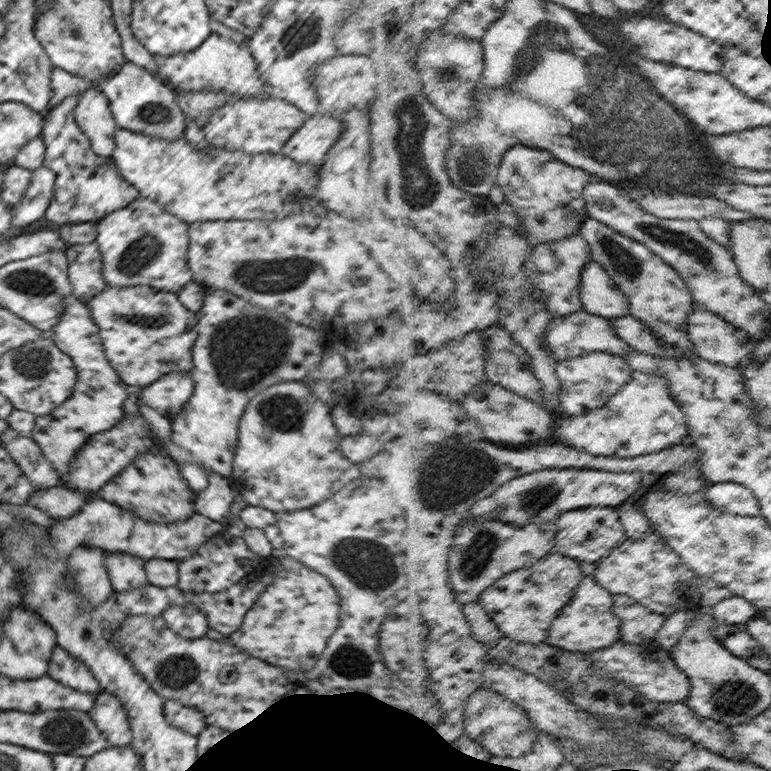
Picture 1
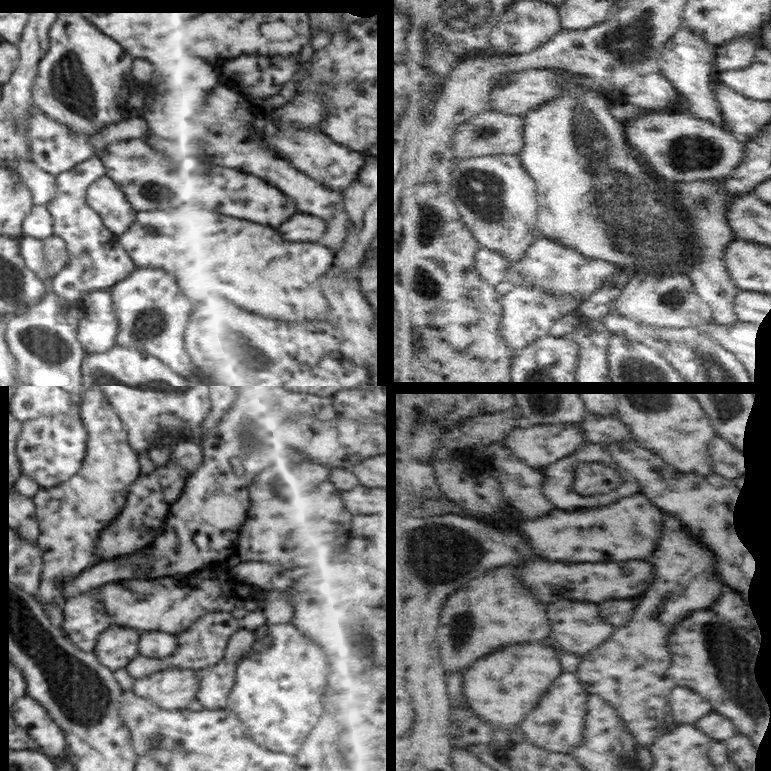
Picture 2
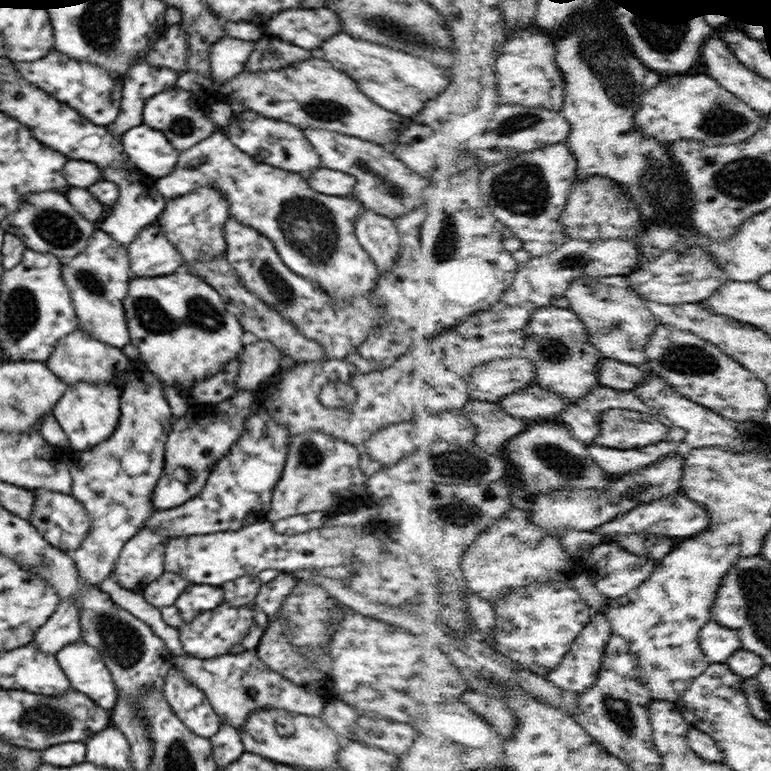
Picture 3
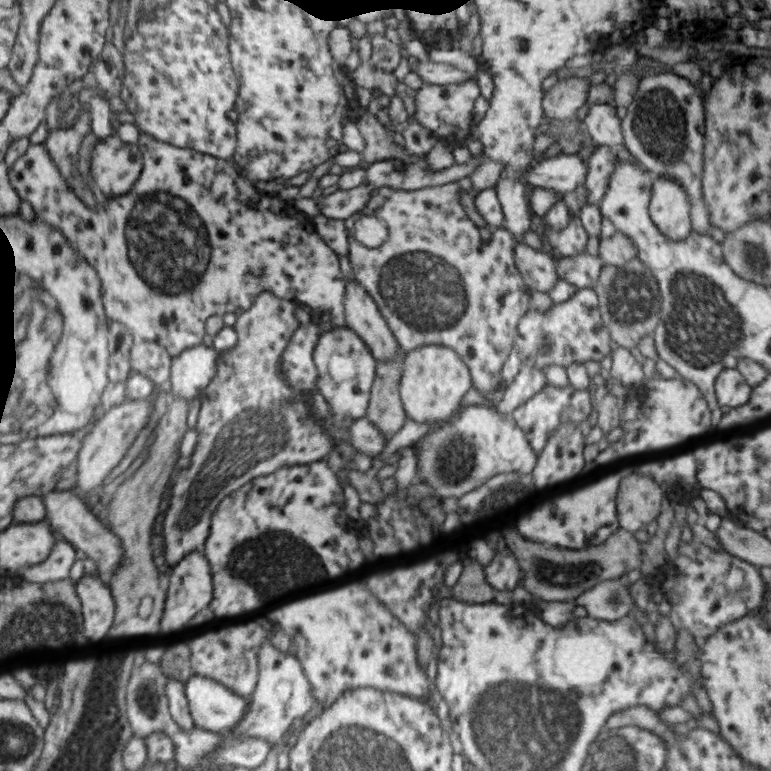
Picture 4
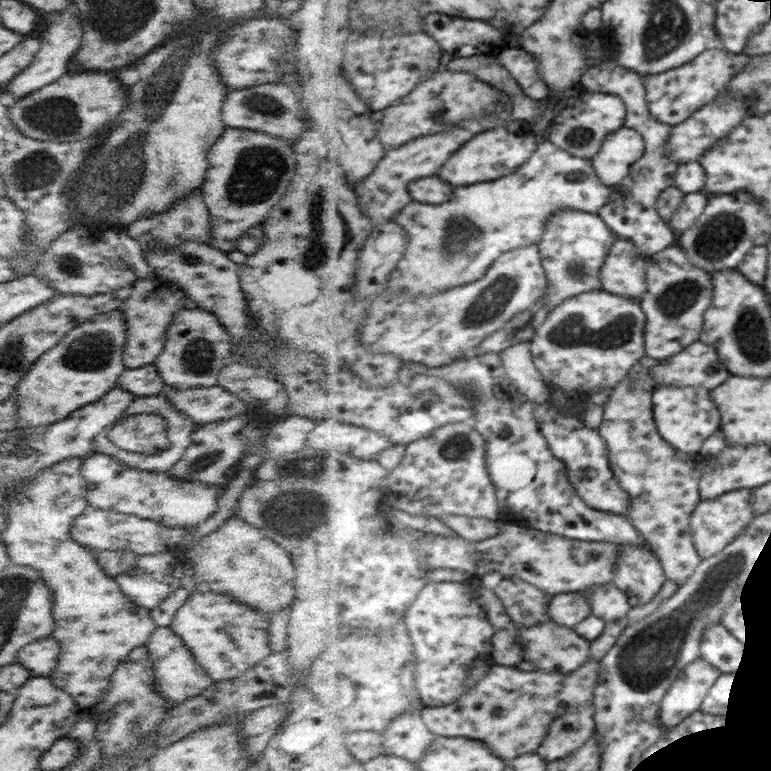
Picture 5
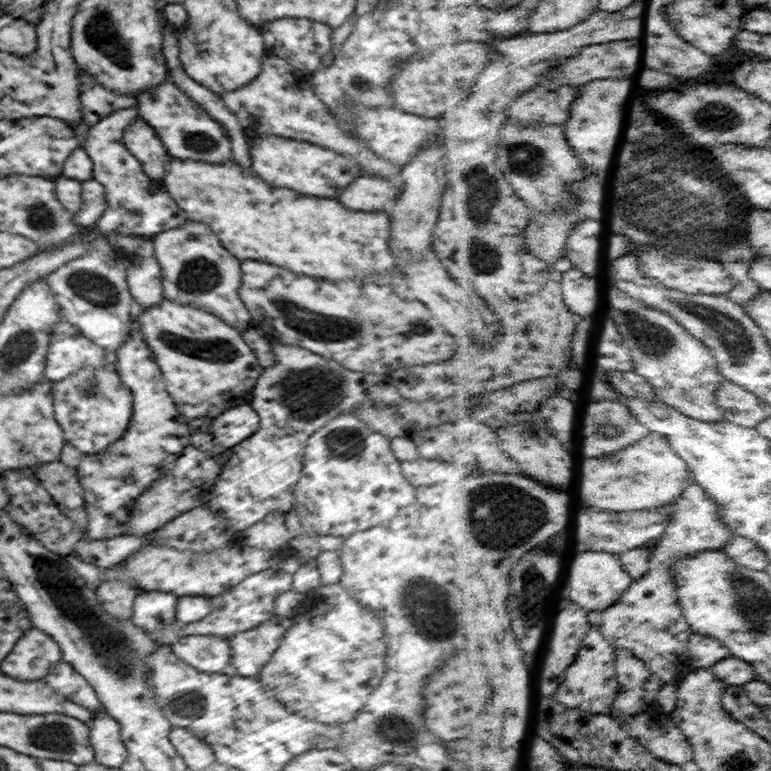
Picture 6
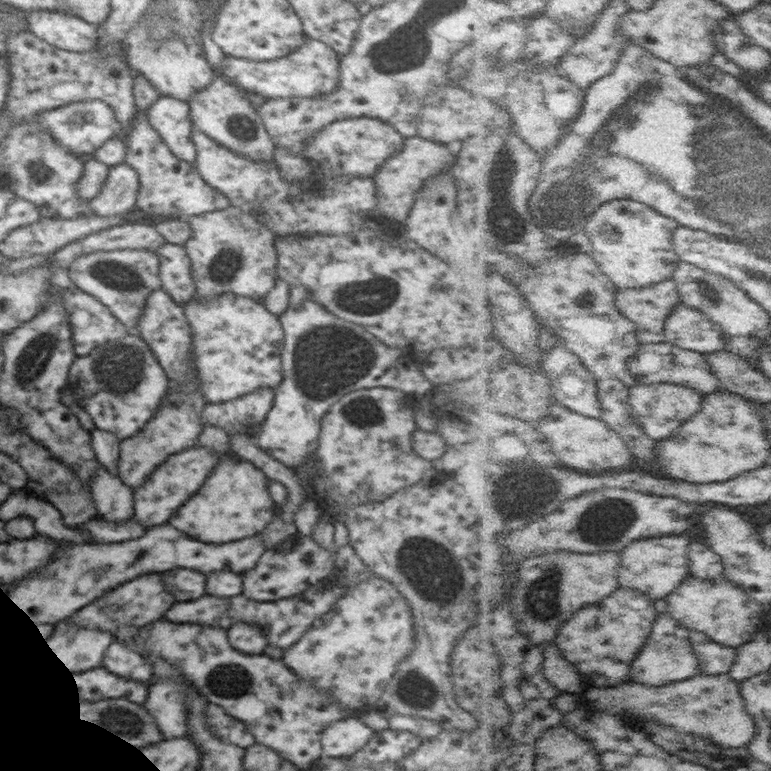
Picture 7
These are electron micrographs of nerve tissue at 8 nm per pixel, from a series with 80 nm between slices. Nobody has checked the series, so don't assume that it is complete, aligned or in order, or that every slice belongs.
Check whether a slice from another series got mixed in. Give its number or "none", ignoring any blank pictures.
4

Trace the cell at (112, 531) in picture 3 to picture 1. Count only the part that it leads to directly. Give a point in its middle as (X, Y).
(97, 407)

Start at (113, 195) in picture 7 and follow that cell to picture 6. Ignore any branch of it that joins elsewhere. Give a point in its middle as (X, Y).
(94, 196)

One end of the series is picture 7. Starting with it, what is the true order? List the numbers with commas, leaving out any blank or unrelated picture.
7, 1, 6, 2, 5, 3

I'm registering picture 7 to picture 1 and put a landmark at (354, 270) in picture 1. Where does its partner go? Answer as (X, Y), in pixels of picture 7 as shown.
(434, 299)

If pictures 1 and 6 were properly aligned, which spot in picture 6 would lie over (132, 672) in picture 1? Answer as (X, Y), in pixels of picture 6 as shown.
(135, 695)

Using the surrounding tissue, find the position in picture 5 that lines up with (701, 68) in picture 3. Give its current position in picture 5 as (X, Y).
(79, 60)

